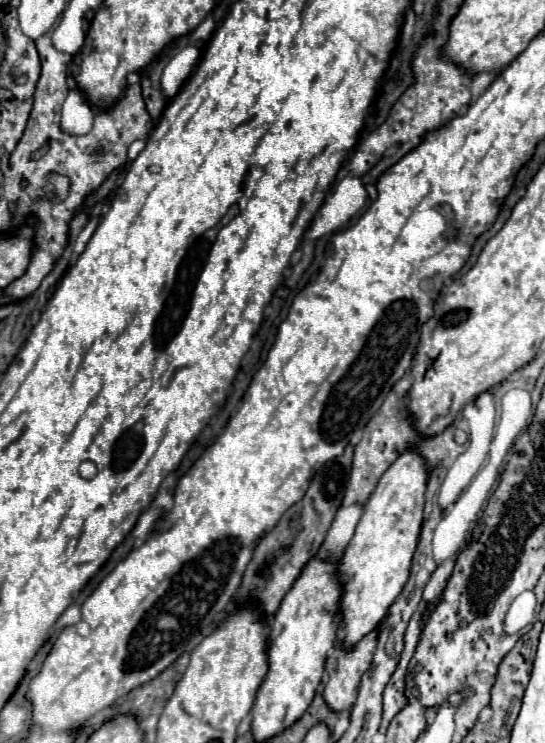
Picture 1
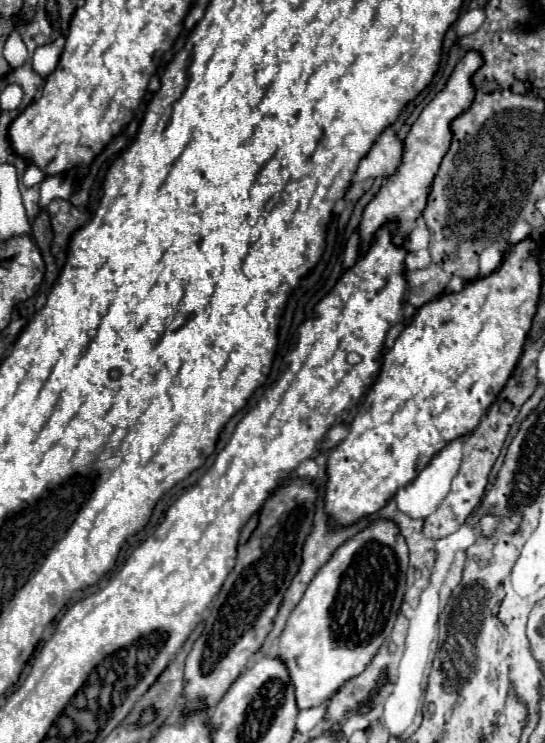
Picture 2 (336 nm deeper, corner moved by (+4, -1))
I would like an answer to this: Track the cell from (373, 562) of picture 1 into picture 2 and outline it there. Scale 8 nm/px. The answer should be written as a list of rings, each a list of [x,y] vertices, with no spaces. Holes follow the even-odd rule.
[[[376,519],[358,535],[342,543],[332,553],[332,559],[316,573],[316,579],[312,579],[312,583],[308,585],[302,601],[296,605],[282,631],[278,651],[278,657],[290,671],[290,679],[296,689],[296,703],[300,709],[320,705],[326,697],[334,695],[338,687],[342,687],[348,679],[360,675],[366,669],[366,665],[394,627],[398,607],[404,597],[406,571],[408,547],[398,525],[392,523],[392,519]]]

